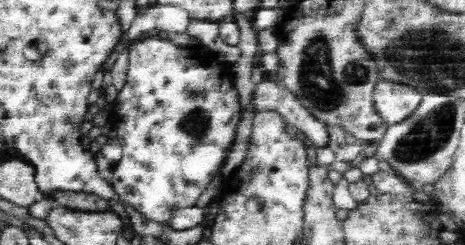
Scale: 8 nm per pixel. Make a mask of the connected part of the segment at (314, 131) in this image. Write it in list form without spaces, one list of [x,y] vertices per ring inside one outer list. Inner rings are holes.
[[[263,78],[253,91],[256,113],[272,110],[278,112],[285,124],[296,127],[301,138],[307,138],[317,149],[329,147],[328,126],[316,119],[298,100],[277,82]]]

